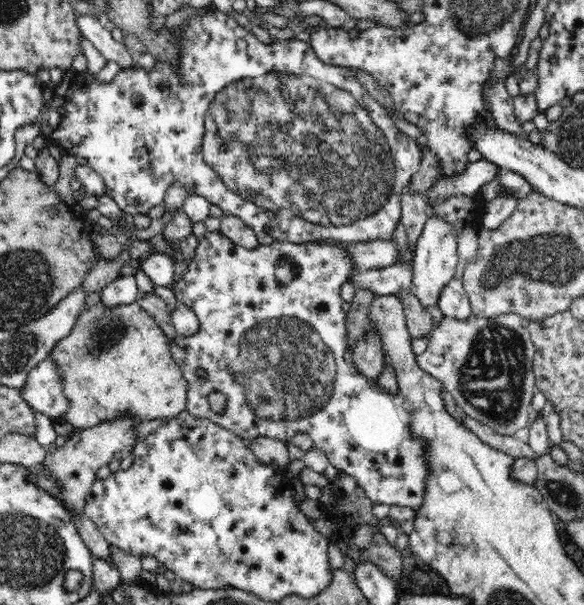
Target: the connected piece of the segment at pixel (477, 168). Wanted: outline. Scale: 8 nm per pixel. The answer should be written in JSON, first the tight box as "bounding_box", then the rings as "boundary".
{"bounding_box":[425,159,500,209],"boundary":[[[481,159],[469,163],[469,166],[459,177],[437,181],[425,195],[429,199],[430,209],[433,200],[445,199],[447,195],[473,195],[477,193],[482,185],[489,183],[499,173],[500,168],[490,161]]]}

